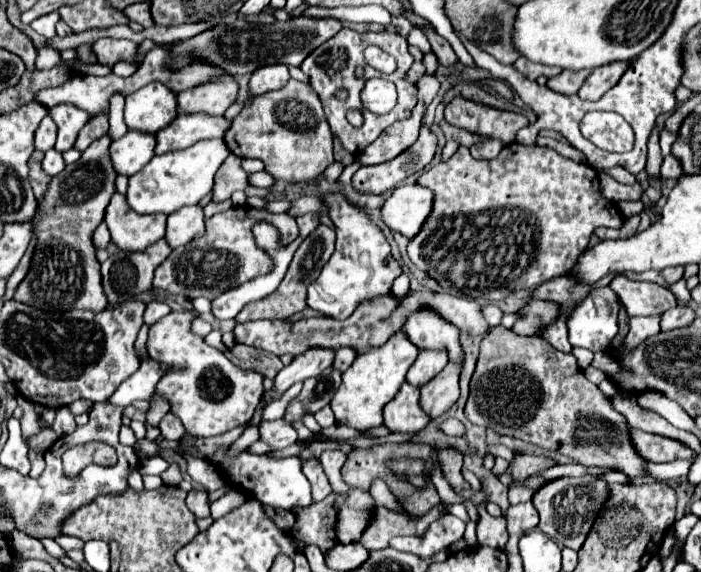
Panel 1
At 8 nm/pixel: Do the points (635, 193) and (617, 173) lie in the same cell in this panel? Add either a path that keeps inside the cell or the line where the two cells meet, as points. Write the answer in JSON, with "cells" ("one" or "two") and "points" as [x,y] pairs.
{"cells":"two","points":[[602,173],[608,174],[609,176],[611,176],[611,178],[617,180],[617,182],[620,182],[620,184],[632,186],[633,184],[637,183]]}

